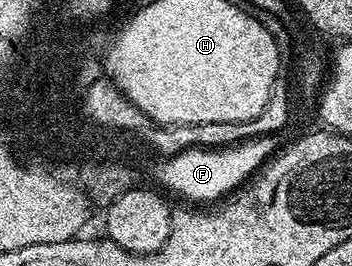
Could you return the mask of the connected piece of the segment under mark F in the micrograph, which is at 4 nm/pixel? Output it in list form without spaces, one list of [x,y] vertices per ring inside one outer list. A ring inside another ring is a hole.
[[[272,133],[269,136],[256,136],[253,139],[243,140],[242,143],[228,148],[191,148],[188,151],[178,153],[178,155],[159,159],[159,163],[152,170],[152,176],[160,185],[180,196],[190,199],[188,200],[190,202],[196,204],[216,202],[227,197],[230,193],[239,189],[246,181],[249,181],[253,177],[253,174],[259,171],[280,150],[281,146],[282,143],[279,135]]]

